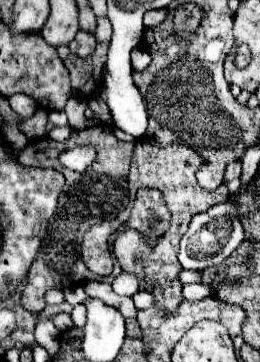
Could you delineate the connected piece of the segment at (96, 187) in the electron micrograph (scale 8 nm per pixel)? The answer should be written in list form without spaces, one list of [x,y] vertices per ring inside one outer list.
[[[97,125],[87,131],[75,131],[63,149],[75,145],[91,145],[97,157],[93,165],[87,167],[83,173],[65,173],[67,183],[59,195],[57,215],[49,219],[49,225],[45,227],[43,243],[31,263],[27,285],[21,293],[21,307],[27,309],[29,313],[39,313],[45,307],[45,293],[49,289],[67,289],[87,279],[99,279],[81,263],[83,233],[95,223],[101,223],[105,219],[115,219],[125,209],[125,203],[129,201],[127,173],[133,159],[133,143],[119,141],[107,125]]]

